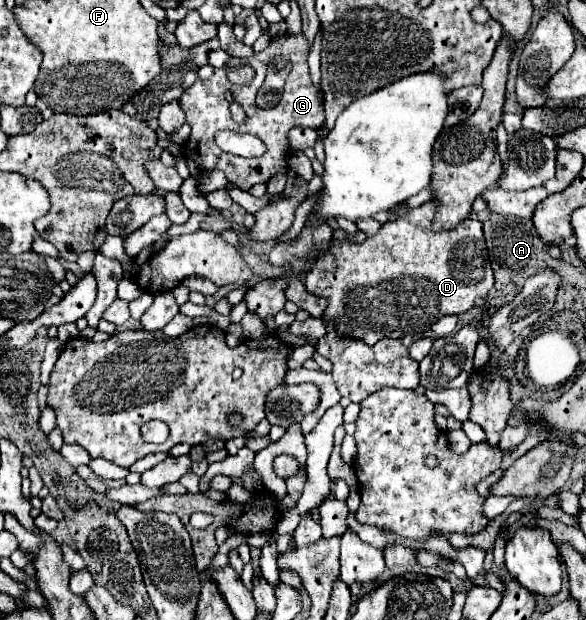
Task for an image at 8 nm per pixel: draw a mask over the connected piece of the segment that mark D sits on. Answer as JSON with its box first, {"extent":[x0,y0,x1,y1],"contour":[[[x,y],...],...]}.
{"extent":[304,200,494,344],"contour":[[[430,200],[418,208],[412,208],[406,216],[386,222],[376,236],[366,238],[360,244],[332,240],[330,248],[322,252],[322,256],[318,256],[318,260],[306,276],[304,286],[312,294],[328,298],[324,320],[336,322],[338,334],[360,338],[366,344],[376,344],[380,338],[386,336],[402,338],[410,334],[418,338],[424,332],[428,332],[438,318],[446,314],[468,312],[474,306],[476,298],[484,298],[492,290],[494,276],[480,220],[464,220],[454,230],[434,232],[432,220],[438,206],[440,204],[436,200]]]}

